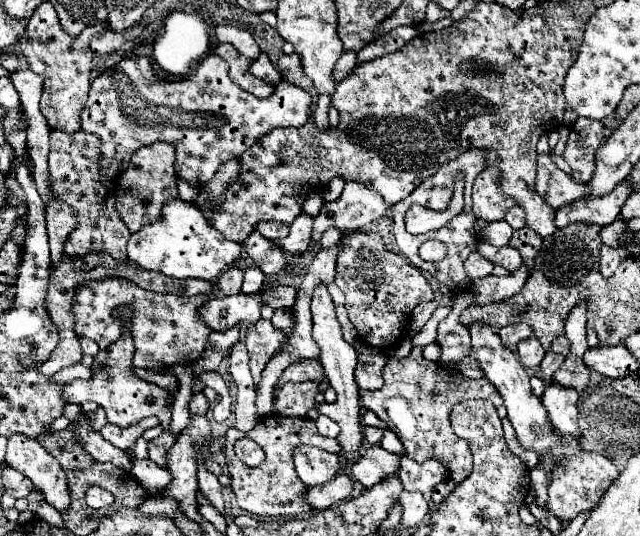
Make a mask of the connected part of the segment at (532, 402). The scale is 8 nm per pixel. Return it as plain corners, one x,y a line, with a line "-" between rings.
471,325
471,337
473,337
471,357
475,357
481,363
485,377
497,387
499,395
503,397
503,405
507,407
507,417
515,429
517,443
523,449
535,451
539,459
543,455
551,455
551,459
553,459
551,481
547,485
549,511
561,519
573,519
581,511
595,509
595,505
599,505
599,499
603,497
607,487
619,475
617,467
609,459
598,453
583,451
575,443
573,437
555,433
555,427
551,425
541,399
535,397
529,389
527,371
517,361
515,353
511,353
501,343
497,333
491,333
491,329
483,329
483,325

